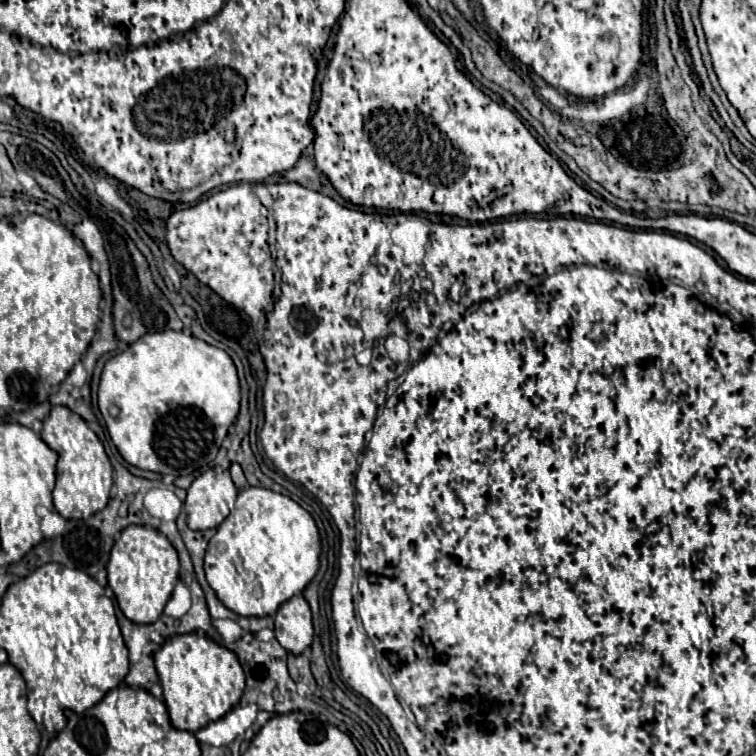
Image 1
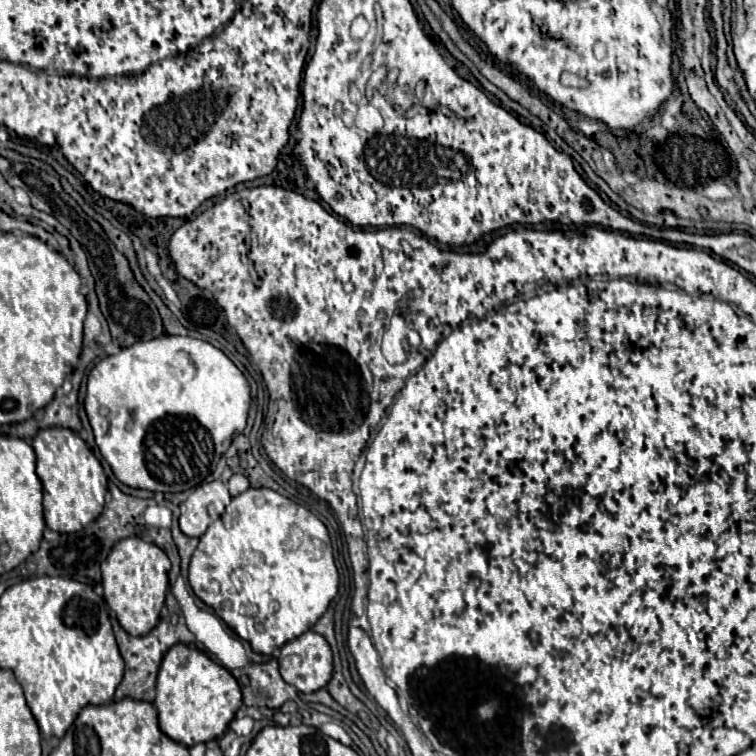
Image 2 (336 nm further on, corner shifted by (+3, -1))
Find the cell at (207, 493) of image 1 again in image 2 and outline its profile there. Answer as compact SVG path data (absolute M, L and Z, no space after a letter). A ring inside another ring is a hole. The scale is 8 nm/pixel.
M221 480L199 486L179 508L179 526L185 536L203 536L205 530L223 514L231 495Z

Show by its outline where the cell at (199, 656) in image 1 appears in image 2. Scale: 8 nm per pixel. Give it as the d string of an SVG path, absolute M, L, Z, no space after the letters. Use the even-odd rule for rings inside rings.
M175 644L169 648L159 668L157 696L153 704L159 712L159 728L175 742L191 748L225 734L241 706L241 688L231 672L213 662L205 652L185 644Z

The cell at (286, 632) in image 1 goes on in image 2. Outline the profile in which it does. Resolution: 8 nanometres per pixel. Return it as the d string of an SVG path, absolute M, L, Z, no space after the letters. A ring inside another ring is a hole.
M309 630L281 648L279 672L299 692L317 692L329 684L333 674L331 646L321 634Z

